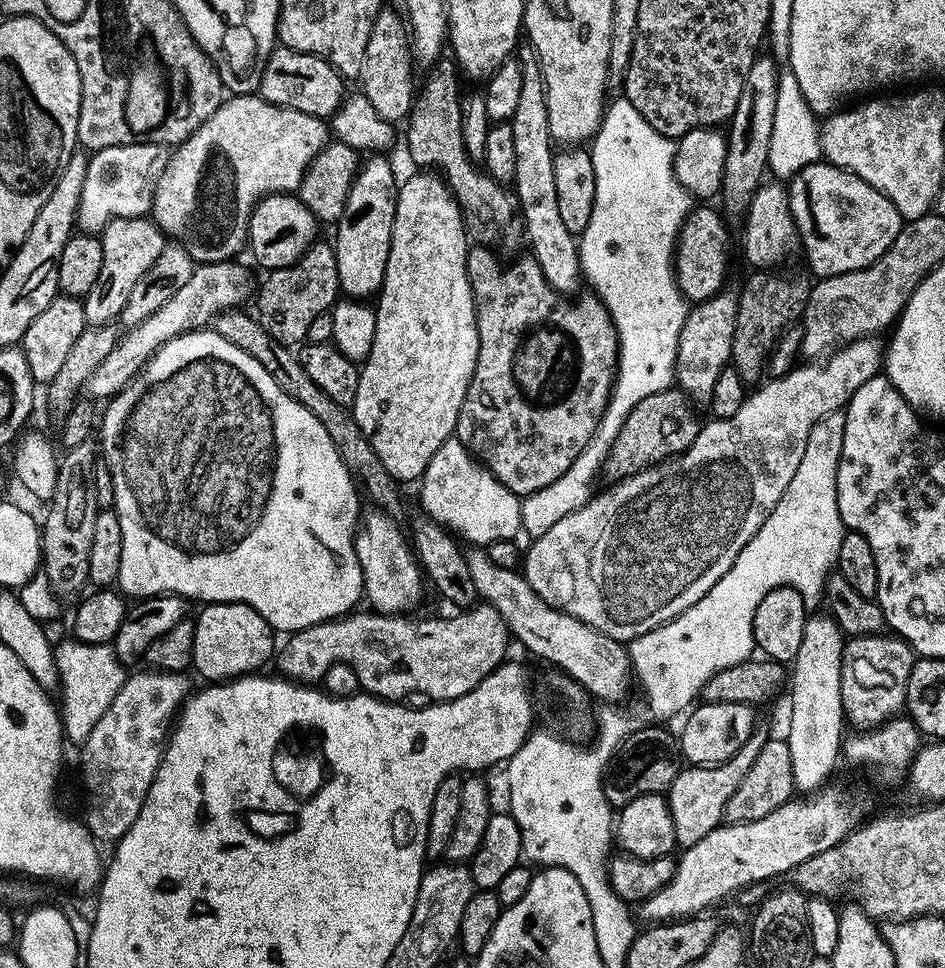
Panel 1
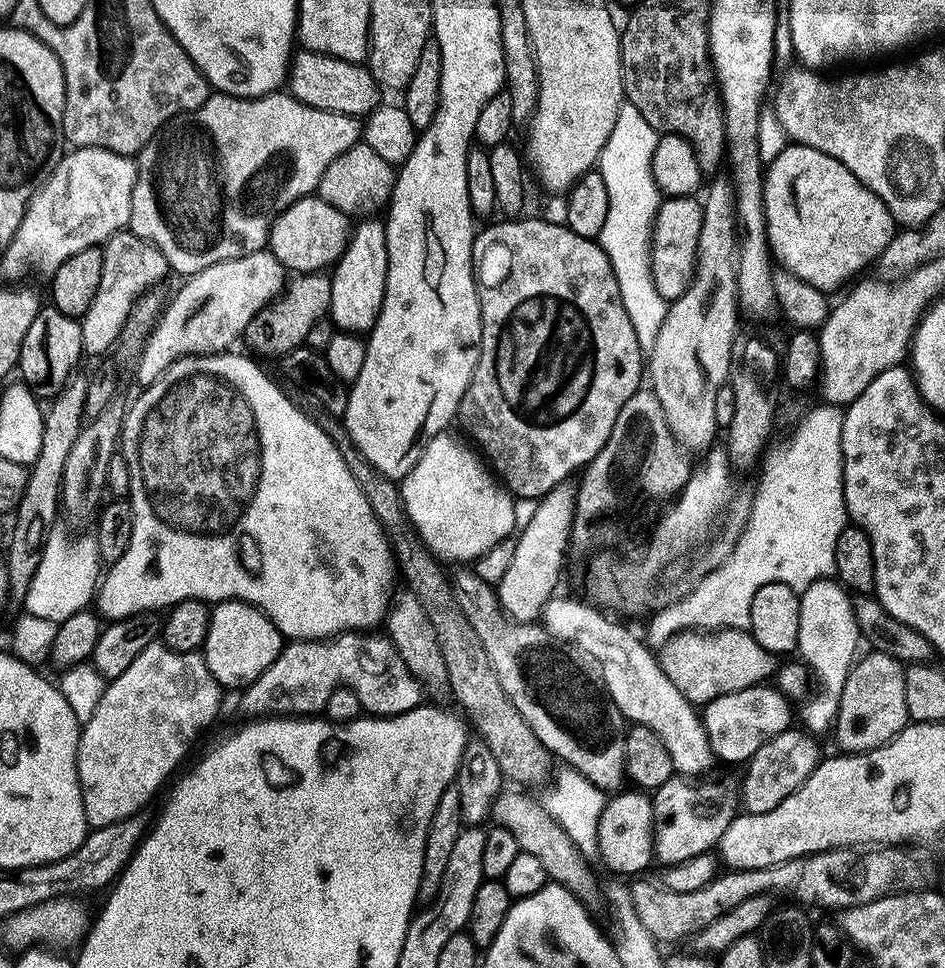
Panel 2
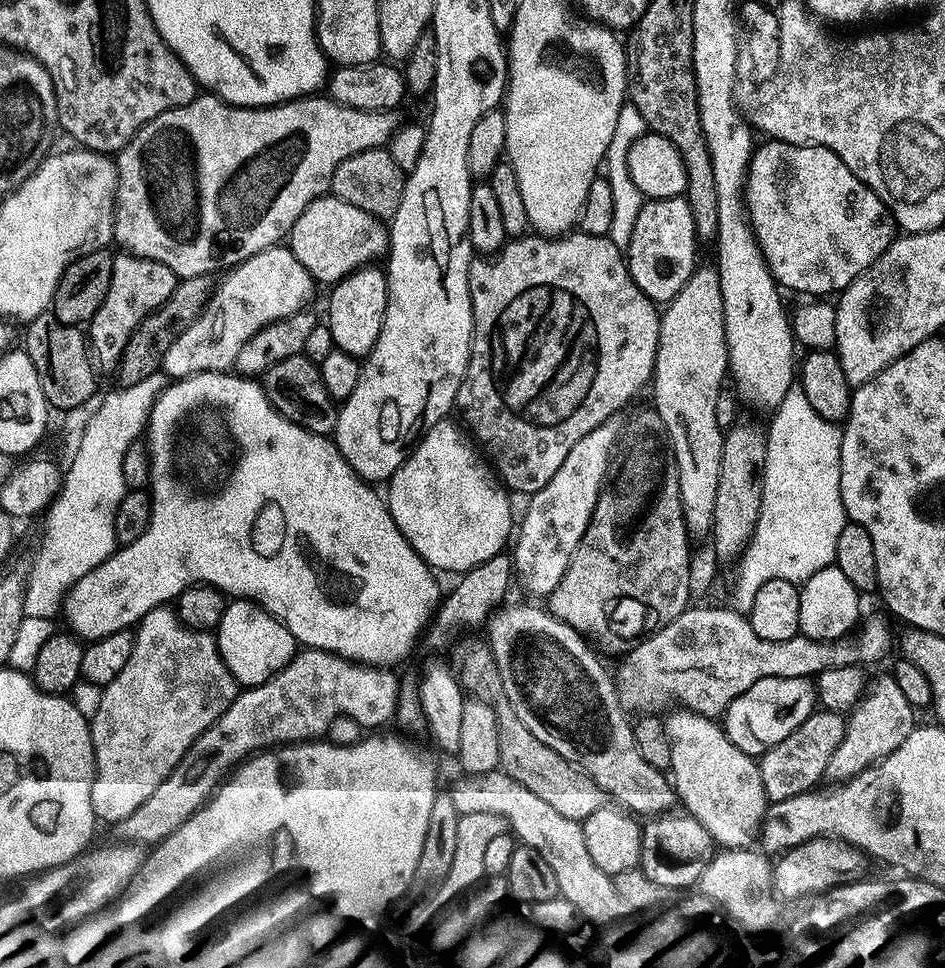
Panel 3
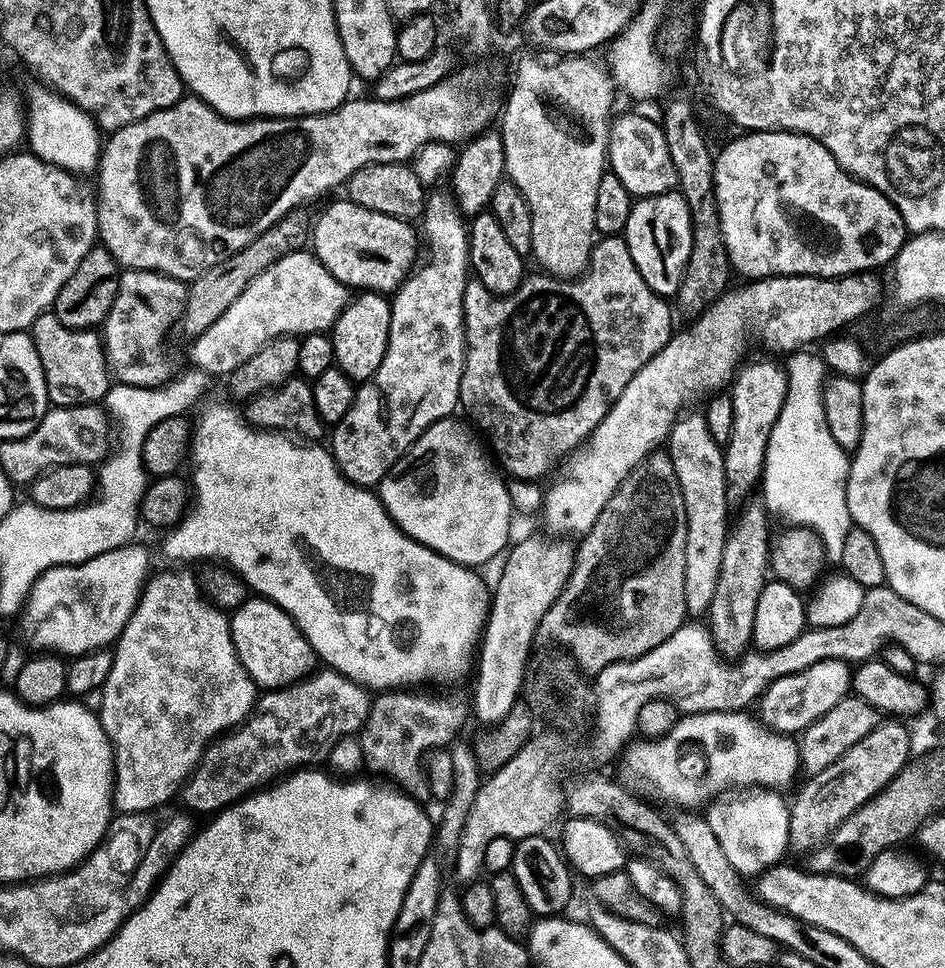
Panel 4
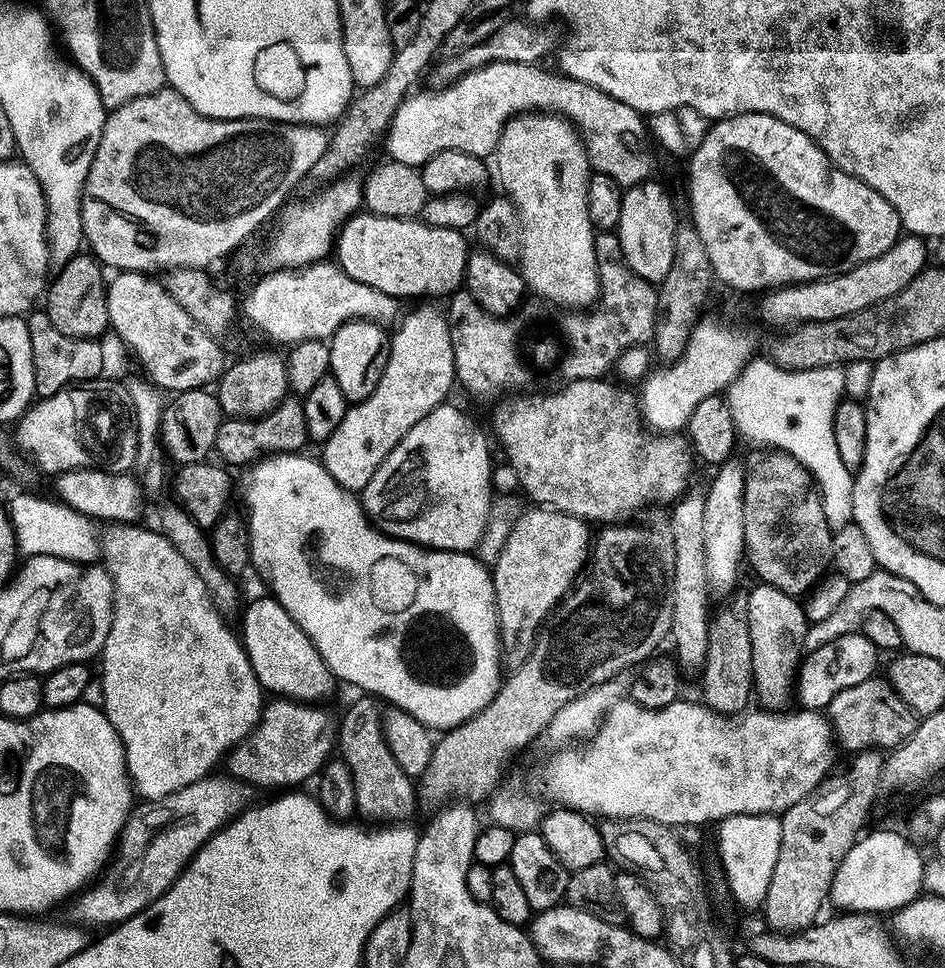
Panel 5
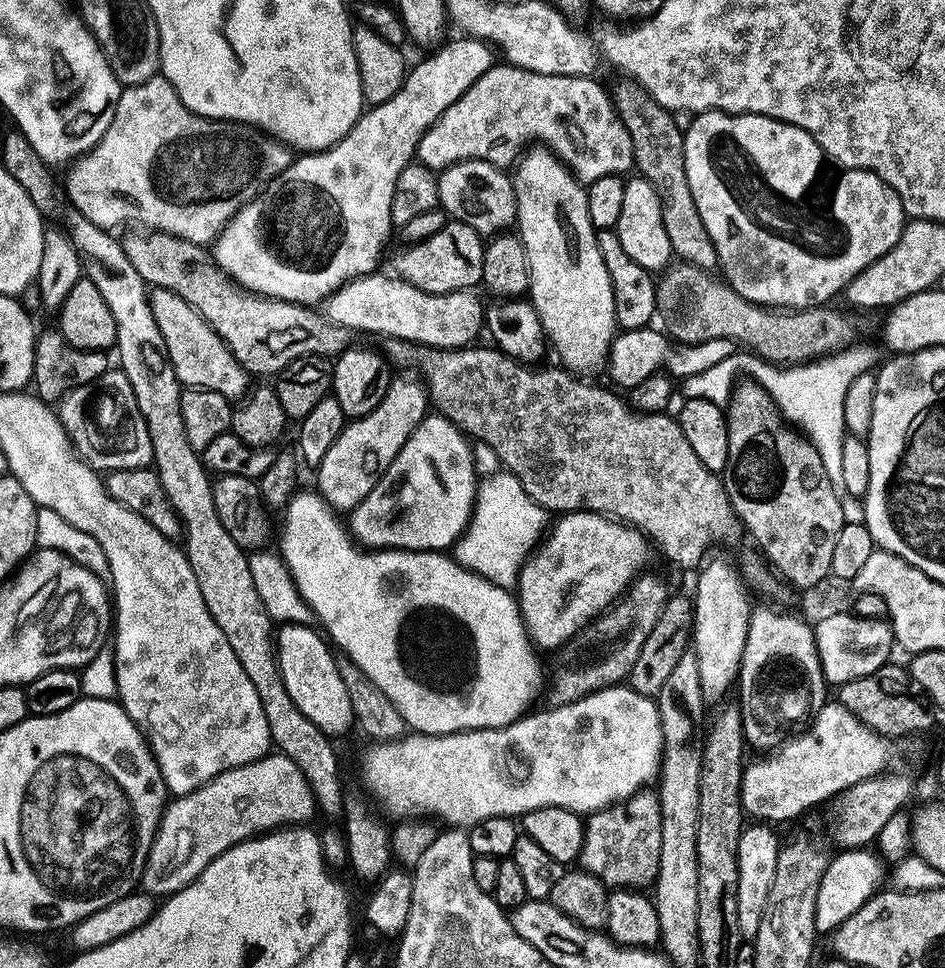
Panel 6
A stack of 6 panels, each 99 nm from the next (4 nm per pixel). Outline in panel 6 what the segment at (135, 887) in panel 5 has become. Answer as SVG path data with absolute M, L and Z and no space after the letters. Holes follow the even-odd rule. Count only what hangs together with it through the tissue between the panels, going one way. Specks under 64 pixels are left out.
M264 754L246 766L226 770L192 792L167 801L165 810L160 815L160 825L156 827L156 837L152 840L144 870L140 873L138 884L143 891L155 898L167 898L194 882L194 878L198 878L198 874L202 874L202 870L206 870L206 866L214 862L214 858L236 844L285 826L307 825L308 819L317 815L316 795L312 793L302 770L294 766L290 757L283 754L272 755Z

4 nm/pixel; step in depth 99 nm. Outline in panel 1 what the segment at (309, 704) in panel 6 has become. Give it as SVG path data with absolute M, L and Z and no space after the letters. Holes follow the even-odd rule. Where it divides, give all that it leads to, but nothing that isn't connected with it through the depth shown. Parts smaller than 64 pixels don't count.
M204 604L200 617L195 617L194 640L191 667L196 668L200 676L205 676L208 682L223 682L237 676L255 673L264 663L273 659L278 648L278 640L274 629L249 604Z

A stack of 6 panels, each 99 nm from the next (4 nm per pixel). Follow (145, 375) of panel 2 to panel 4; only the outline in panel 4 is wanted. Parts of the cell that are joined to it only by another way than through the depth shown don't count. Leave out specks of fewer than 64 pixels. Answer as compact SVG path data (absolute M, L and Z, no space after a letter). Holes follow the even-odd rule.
M308 250L291 252L258 274L229 308L200 336L191 341L190 358L199 371L224 378L242 366L265 343L278 336L299 338L309 332L328 332L350 299L349 289L338 282Z

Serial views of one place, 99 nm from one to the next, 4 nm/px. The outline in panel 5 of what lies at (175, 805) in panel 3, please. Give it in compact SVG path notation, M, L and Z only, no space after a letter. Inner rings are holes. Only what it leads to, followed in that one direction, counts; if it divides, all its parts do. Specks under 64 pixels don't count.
M287 698L269 700L272 701L263 705L260 720L250 735L229 751L226 757L226 772L231 779L239 780L253 789L288 790L293 786L303 785L300 783L311 776L313 779L333 755L334 745L337 743L338 720L316 702L297 702ZM287 732L292 737L283 740L280 736L286 735ZM264 735L268 735L264 740L265 745L260 744ZM267 752L268 756L264 756Z

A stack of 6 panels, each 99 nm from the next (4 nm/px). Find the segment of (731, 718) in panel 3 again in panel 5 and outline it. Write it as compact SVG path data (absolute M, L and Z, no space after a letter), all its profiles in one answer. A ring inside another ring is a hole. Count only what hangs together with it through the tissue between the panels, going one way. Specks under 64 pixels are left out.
M863 631L850 632L845 636L838 637L831 644L819 645L803 659L798 669L794 696L797 701L800 699L799 707L804 710L827 709L834 694L838 694L838 690L846 690L850 686L858 686L858 682L873 679L877 675L876 656L878 657L878 650L874 646L874 642L870 642L870 638L866 638Z

